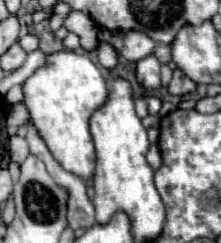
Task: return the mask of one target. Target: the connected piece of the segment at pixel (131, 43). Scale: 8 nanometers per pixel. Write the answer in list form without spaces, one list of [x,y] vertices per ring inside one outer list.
[[[101,30],[99,40],[111,42],[117,48],[117,52],[129,62],[139,62],[151,56],[157,48],[157,44],[139,30],[129,30],[127,34],[111,34],[109,30]]]

